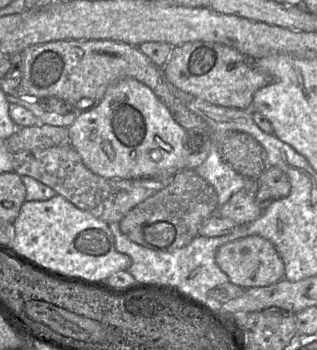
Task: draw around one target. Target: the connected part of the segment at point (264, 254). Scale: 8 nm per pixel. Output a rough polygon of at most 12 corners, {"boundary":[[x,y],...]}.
{"boundary":[[252,235],[228,242],[216,263],[245,289],[284,278],[274,245]]}

